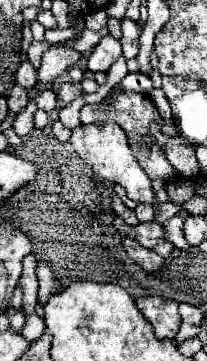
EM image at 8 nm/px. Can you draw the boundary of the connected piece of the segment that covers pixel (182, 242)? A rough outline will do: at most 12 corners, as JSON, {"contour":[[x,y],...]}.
{"contour":[[182,206],[165,223],[165,237],[174,247],[187,250],[183,224],[189,216]]}

